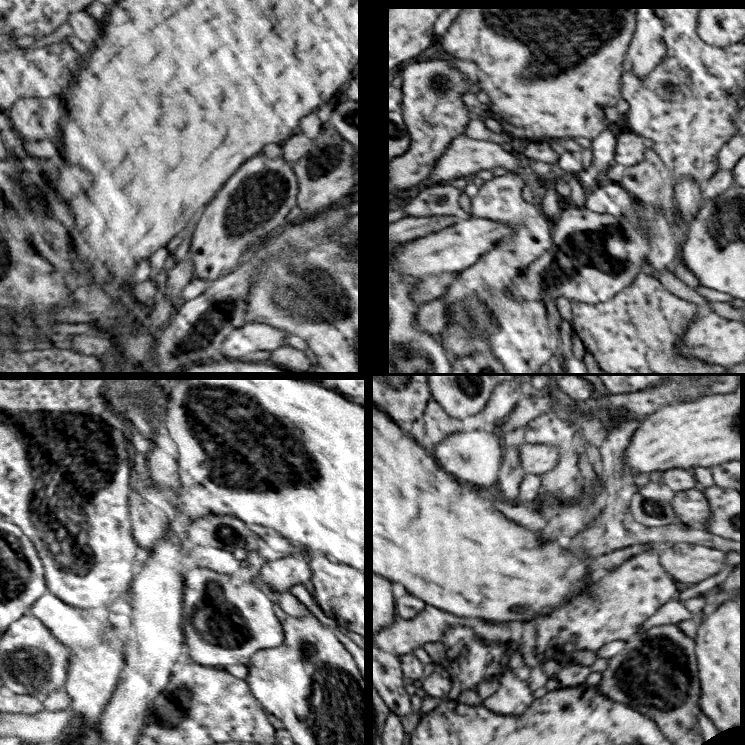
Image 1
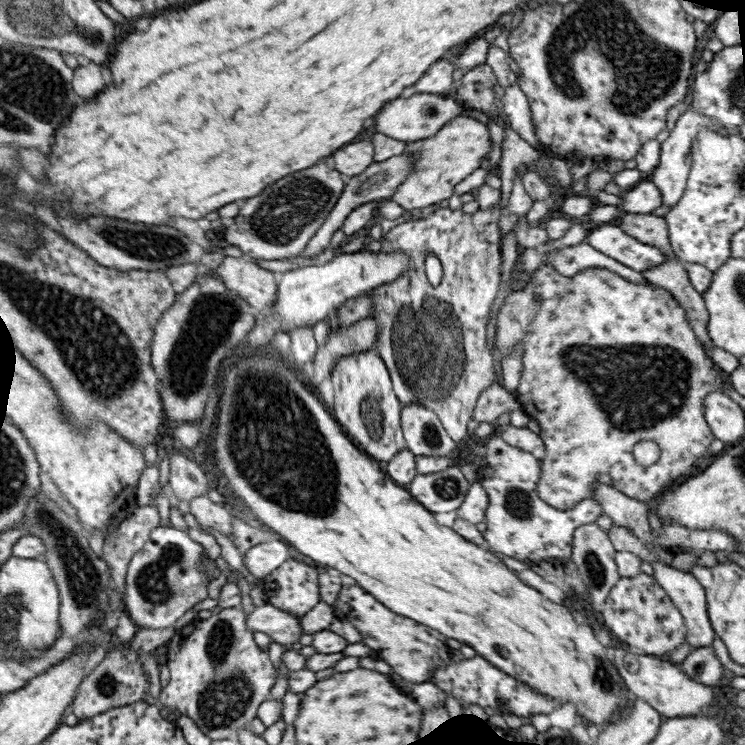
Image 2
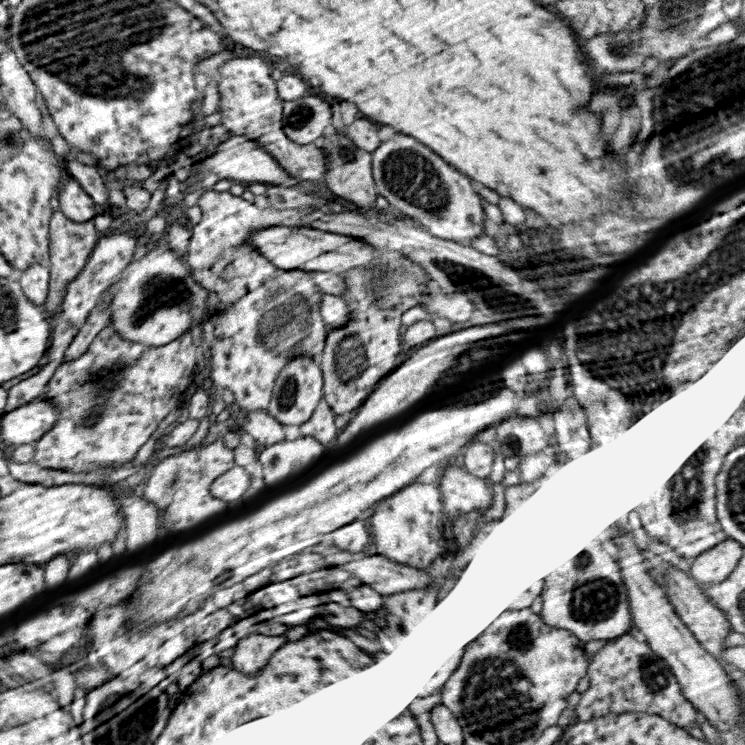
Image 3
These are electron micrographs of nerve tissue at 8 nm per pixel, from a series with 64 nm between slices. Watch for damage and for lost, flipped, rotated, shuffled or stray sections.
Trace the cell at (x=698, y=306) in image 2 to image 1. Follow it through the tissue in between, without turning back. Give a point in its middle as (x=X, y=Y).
(x=648, y=181)

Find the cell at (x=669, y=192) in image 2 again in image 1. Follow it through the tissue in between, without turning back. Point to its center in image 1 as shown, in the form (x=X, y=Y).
(x=647, y=49)

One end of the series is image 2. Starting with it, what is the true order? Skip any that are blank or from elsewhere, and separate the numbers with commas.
2, 3, 1

